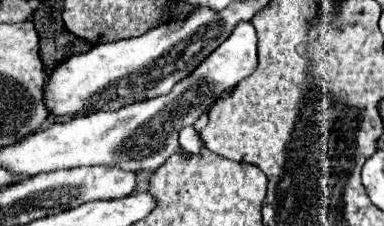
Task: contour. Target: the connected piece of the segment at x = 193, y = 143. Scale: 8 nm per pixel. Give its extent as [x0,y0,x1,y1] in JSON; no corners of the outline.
[181,127,201,153]

